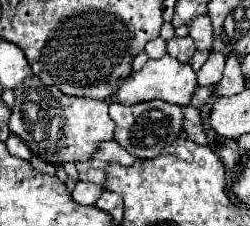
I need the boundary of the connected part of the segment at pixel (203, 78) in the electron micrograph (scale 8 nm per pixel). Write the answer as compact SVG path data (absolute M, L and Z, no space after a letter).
M210 52L210 58L198 70L198 84L212 86L212 84L220 82L222 72L224 72L224 62L226 62L226 56L222 52Z

